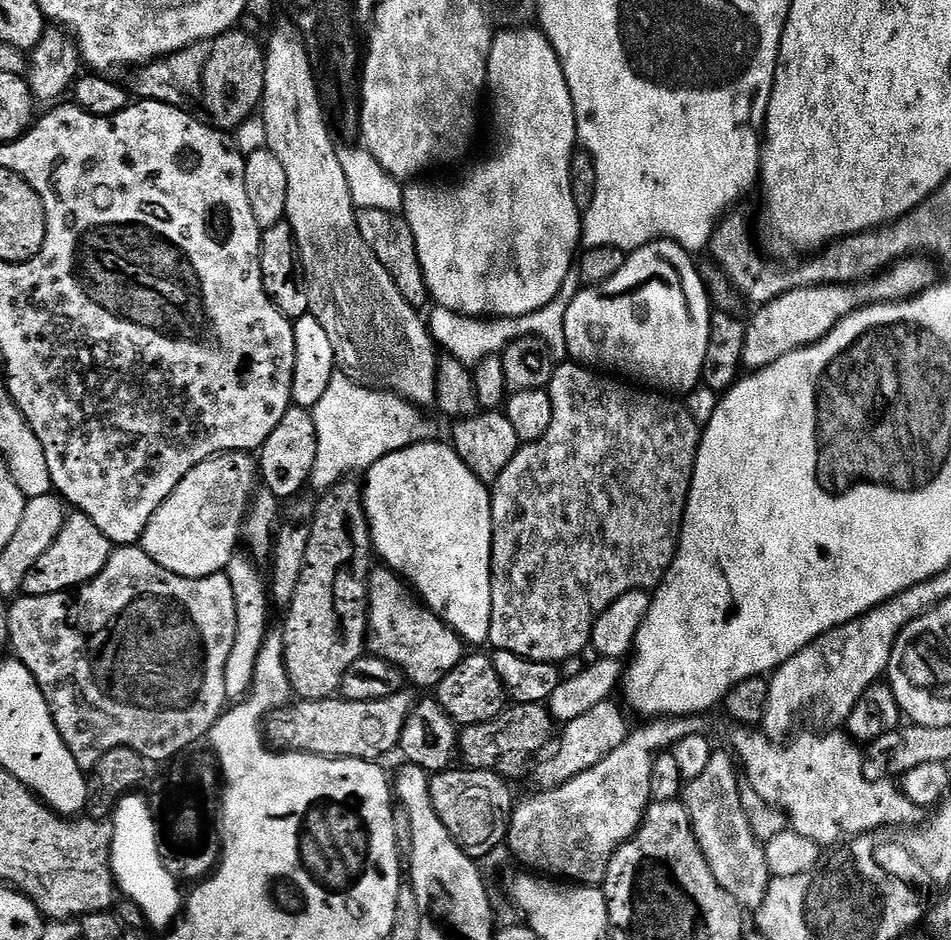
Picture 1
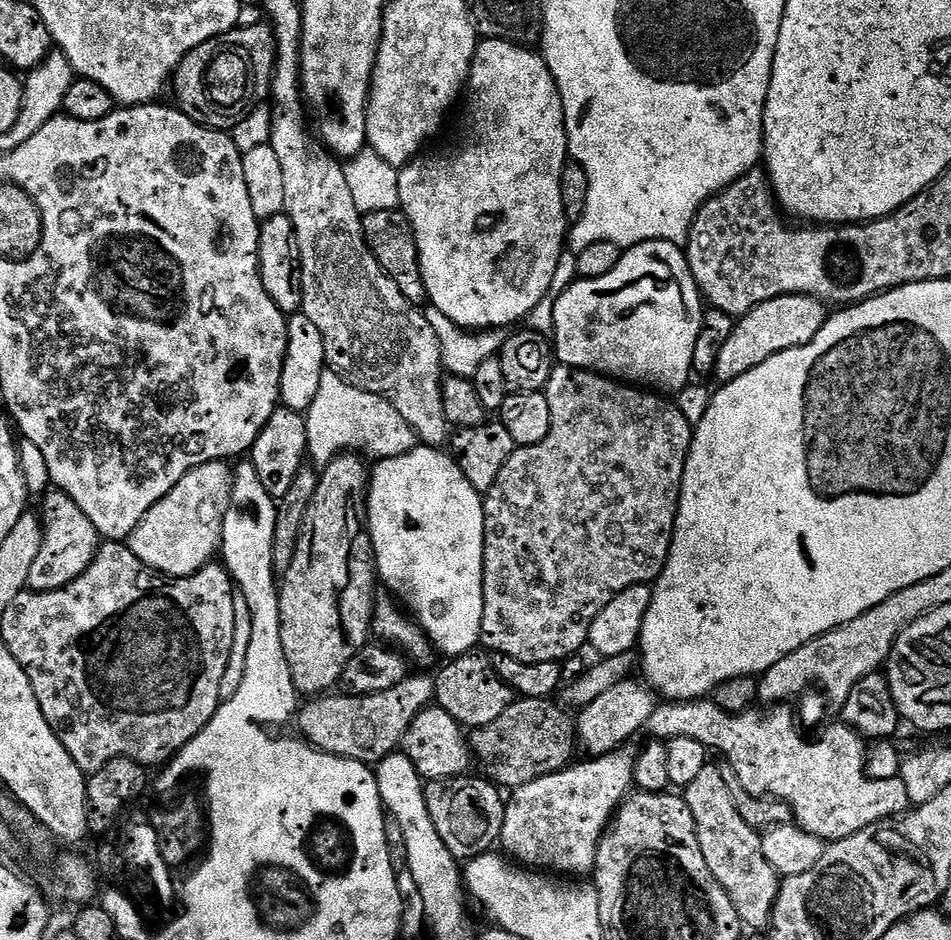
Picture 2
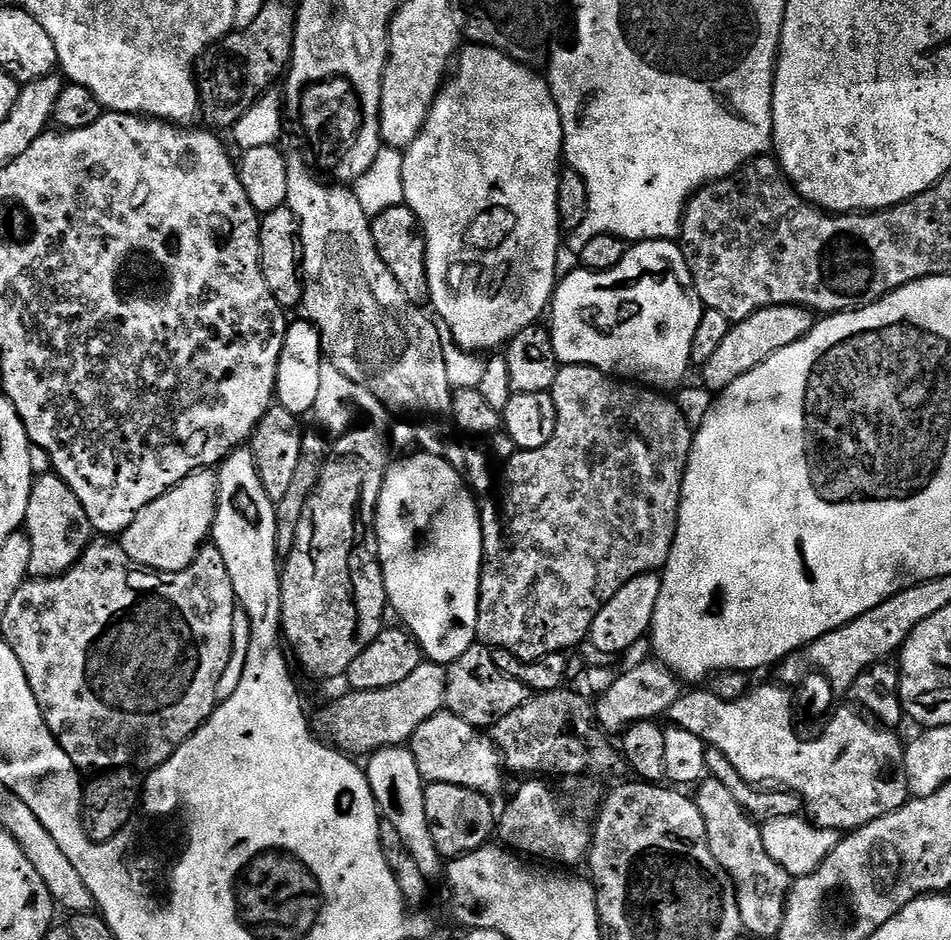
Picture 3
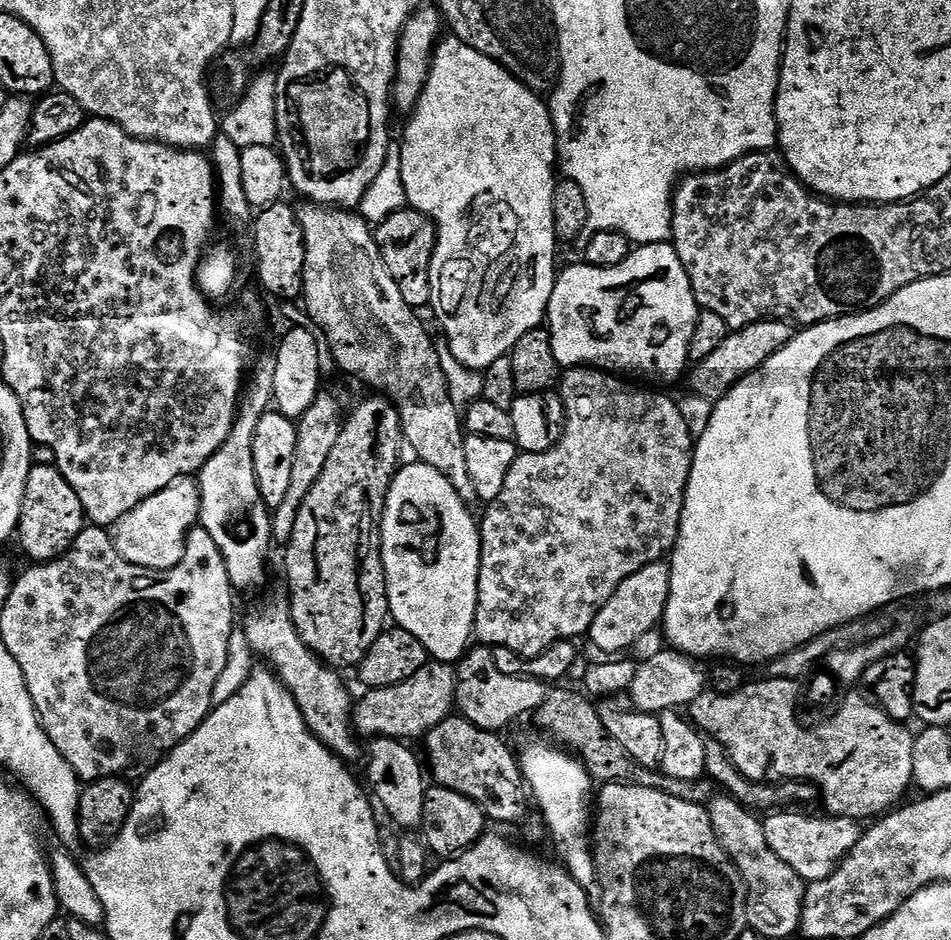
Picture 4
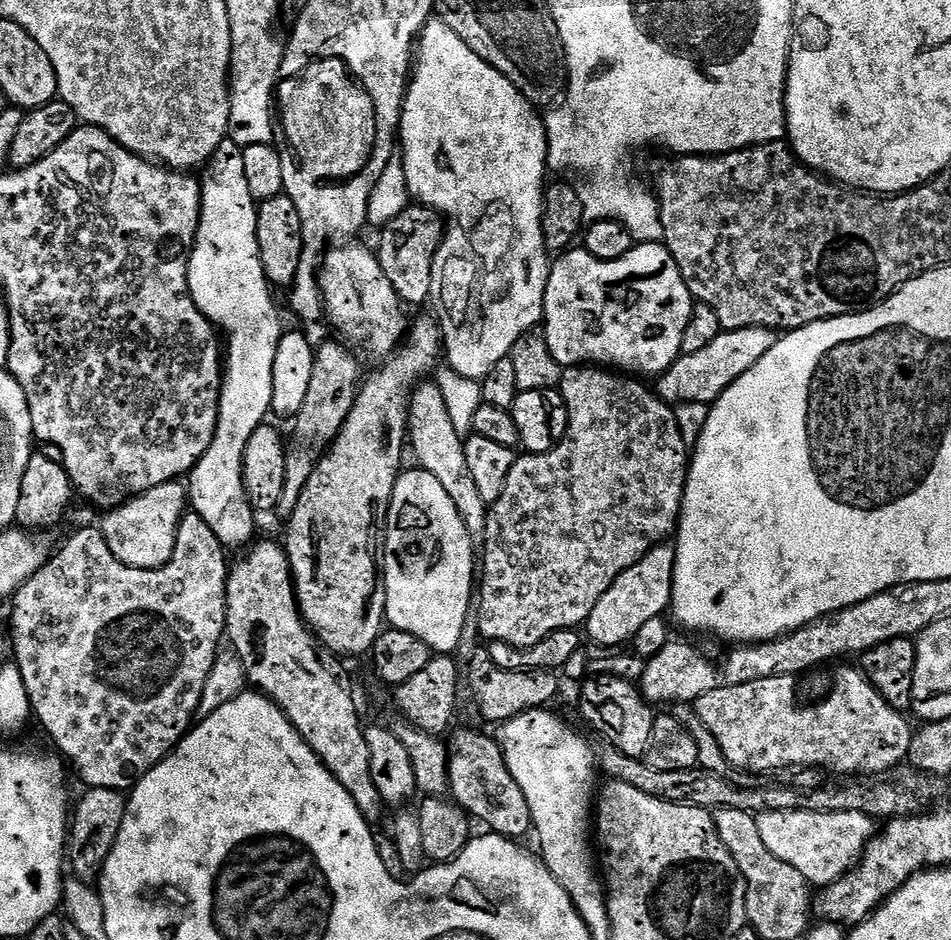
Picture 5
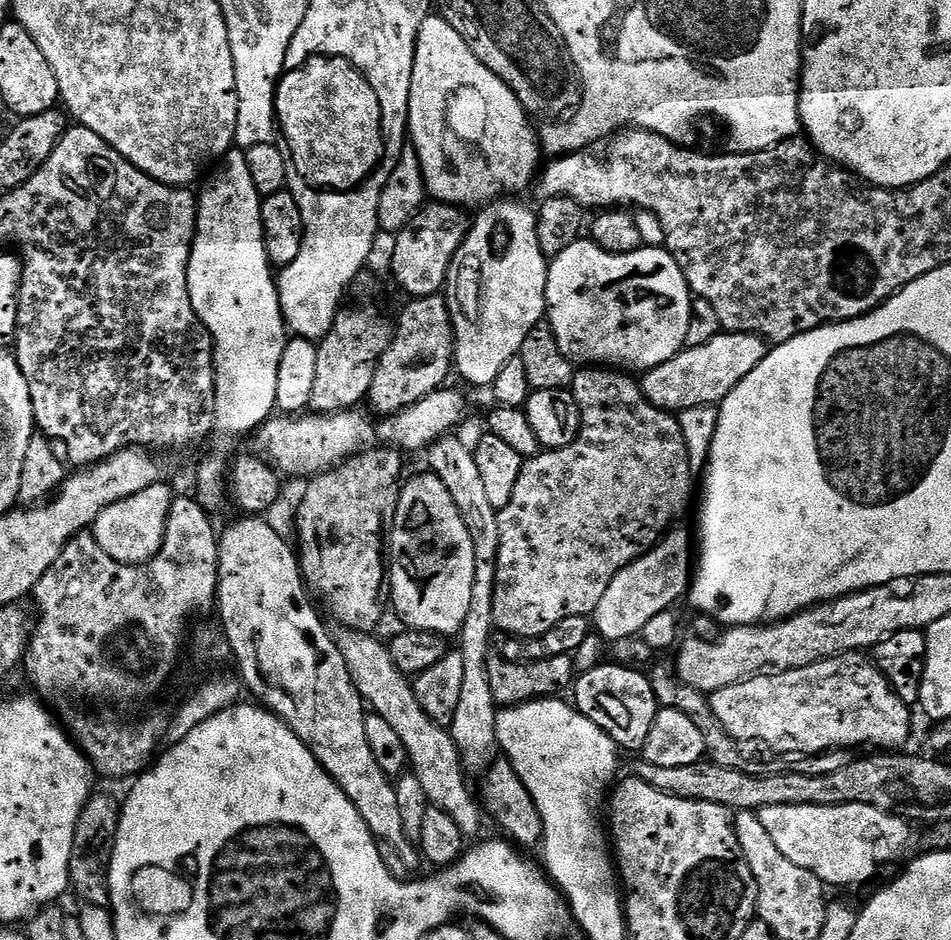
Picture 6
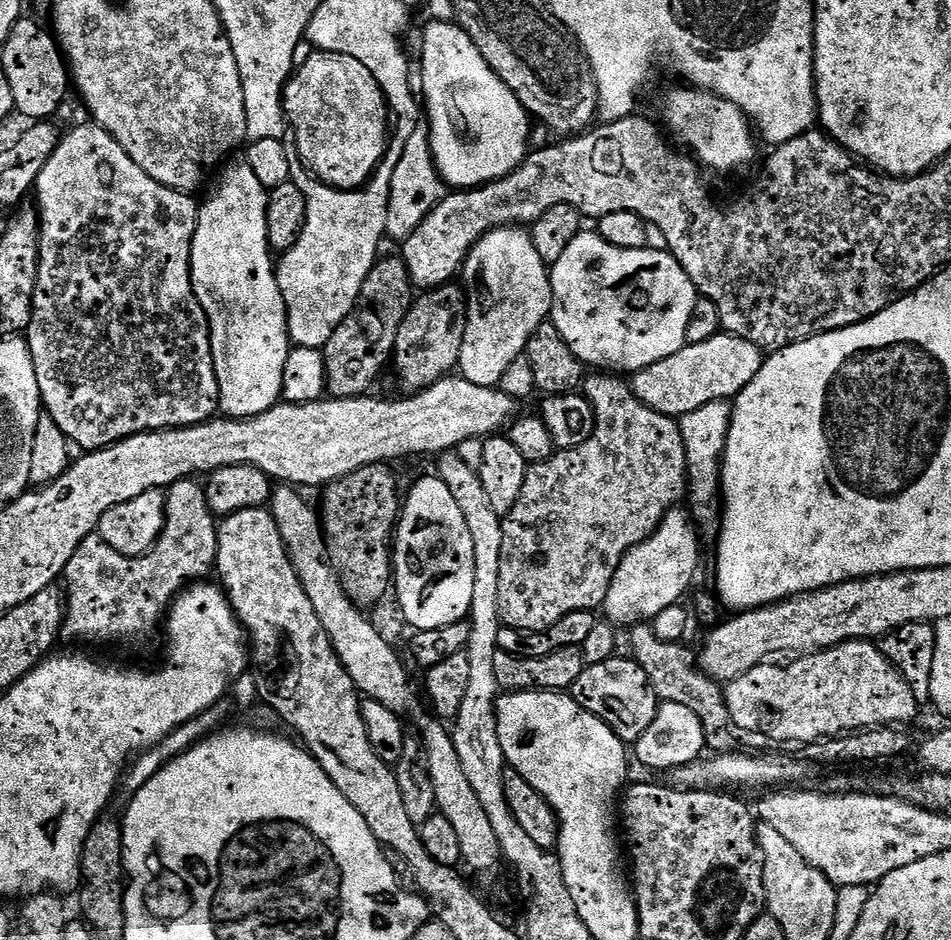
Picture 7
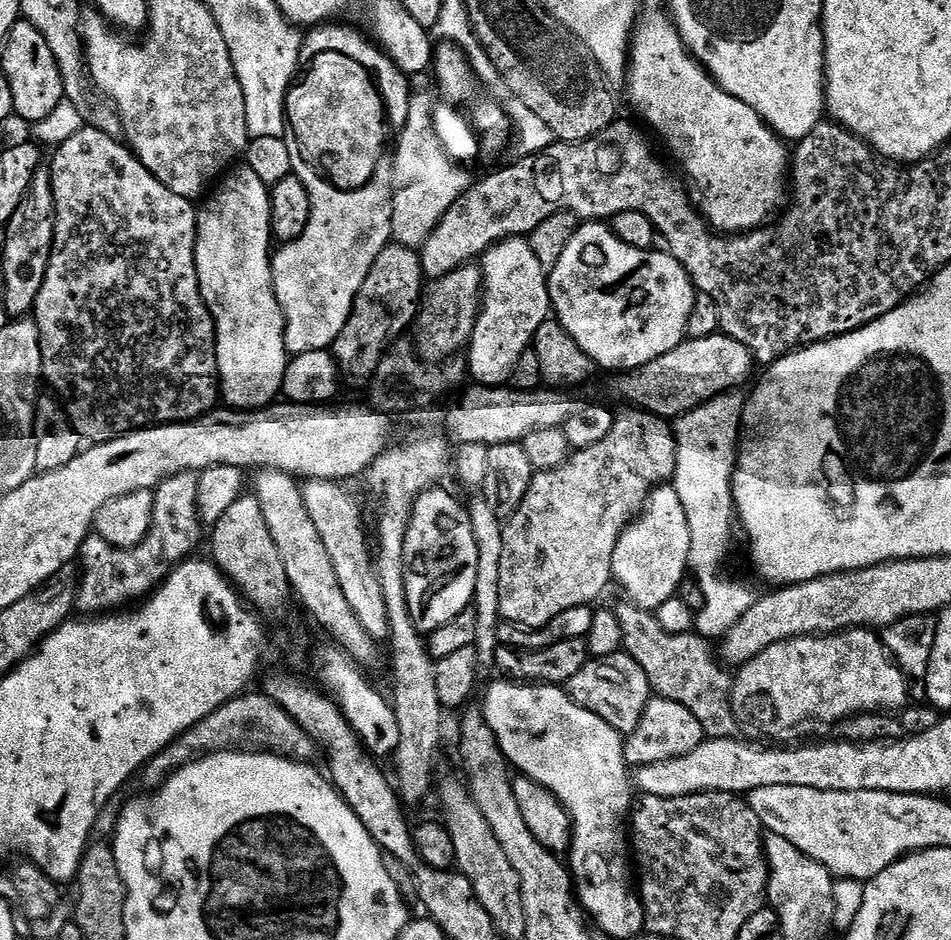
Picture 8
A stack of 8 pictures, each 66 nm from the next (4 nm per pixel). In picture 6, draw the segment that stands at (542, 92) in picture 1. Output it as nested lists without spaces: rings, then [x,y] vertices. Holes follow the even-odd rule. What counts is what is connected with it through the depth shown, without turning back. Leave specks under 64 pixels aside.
[[[440,14],[428,15],[422,22],[422,26],[418,30],[418,38],[416,39],[413,80],[410,82],[407,131],[407,135],[410,137],[410,144],[415,148],[417,158],[420,160],[420,170],[424,178],[425,189],[427,189],[431,195],[433,192],[433,194],[436,195],[433,197],[435,197],[437,201],[457,206],[469,206],[468,204],[480,204],[483,200],[496,200],[499,196],[506,195],[507,192],[520,192],[527,184],[529,187],[529,185],[533,183],[534,177],[537,175],[538,165],[541,163],[540,156],[542,157],[542,148],[538,143],[538,132],[532,129],[531,123],[533,124],[533,121],[518,102],[518,98],[506,86],[506,82],[502,82],[502,78],[498,78],[493,74],[493,72],[472,53],[468,43],[460,37],[458,30],[454,30],[454,26],[450,21],[444,19],[443,15]],[[500,200],[497,204],[492,204],[489,208],[484,208],[477,214],[476,220],[471,221],[468,235],[464,237],[459,250],[456,251],[456,257],[452,259],[452,267],[450,272],[450,288],[452,284],[452,296],[447,297],[448,313],[452,319],[452,334],[454,337],[454,368],[464,380],[469,380],[472,384],[484,384],[490,386],[494,382],[494,378],[498,378],[498,370],[502,370],[502,366],[506,366],[506,362],[517,359],[522,342],[526,338],[526,334],[530,334],[532,328],[537,327],[545,319],[546,305],[544,303],[544,291],[546,290],[546,282],[548,281],[549,261],[542,254],[542,250],[538,246],[536,234],[536,212],[533,209],[523,208],[520,204],[515,204],[512,200]]]

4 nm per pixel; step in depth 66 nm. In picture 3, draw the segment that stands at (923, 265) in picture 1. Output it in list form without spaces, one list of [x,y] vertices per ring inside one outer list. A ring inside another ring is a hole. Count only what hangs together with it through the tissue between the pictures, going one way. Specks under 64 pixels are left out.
[[[789,304],[770,306],[766,310],[758,310],[754,314],[750,314],[750,318],[735,321],[729,327],[722,346],[718,346],[718,350],[711,356],[710,362],[702,365],[703,387],[713,394],[723,392],[738,378],[742,378],[762,362],[766,362],[766,358],[778,354],[778,350],[782,350],[786,346],[798,342],[803,336],[807,336],[813,323],[813,313],[808,309]]]

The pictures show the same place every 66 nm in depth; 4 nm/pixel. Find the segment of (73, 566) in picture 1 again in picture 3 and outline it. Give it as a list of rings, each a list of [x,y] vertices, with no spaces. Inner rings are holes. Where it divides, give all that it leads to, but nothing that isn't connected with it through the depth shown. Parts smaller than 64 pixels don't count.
[[[37,475],[32,482],[30,502],[26,506],[26,518],[22,528],[30,542],[29,577],[33,580],[45,580],[51,576],[61,576],[86,550],[94,538],[94,529],[82,502],[74,495],[74,490],[58,475]]]

